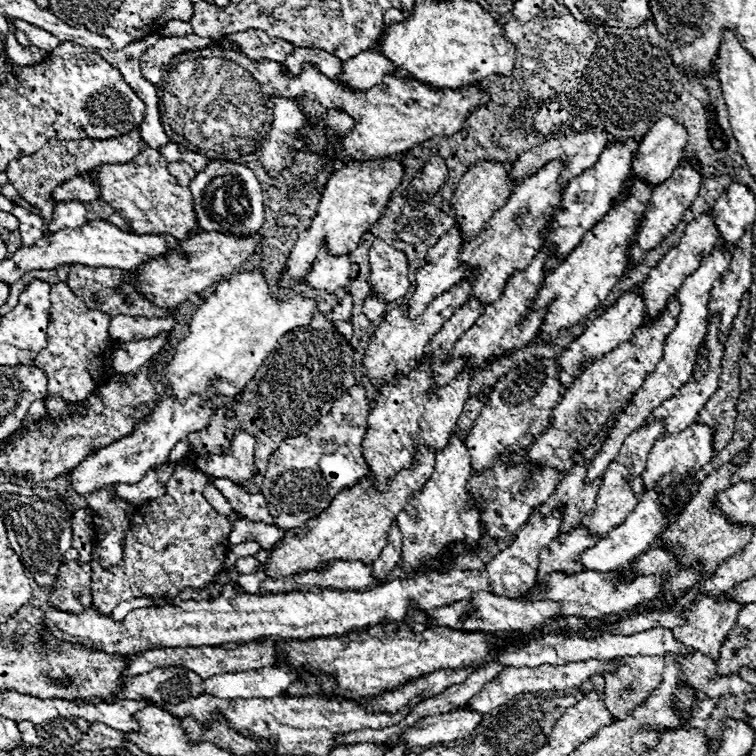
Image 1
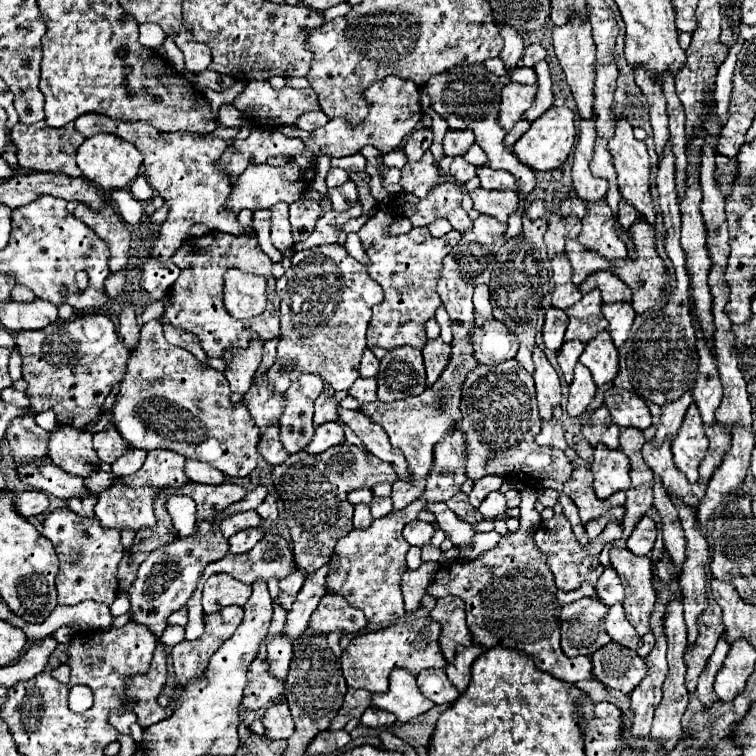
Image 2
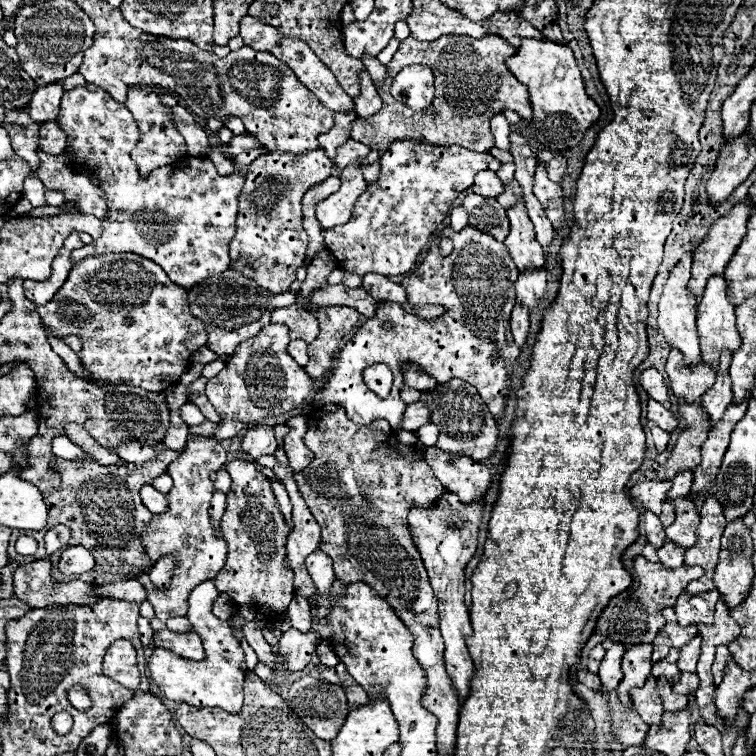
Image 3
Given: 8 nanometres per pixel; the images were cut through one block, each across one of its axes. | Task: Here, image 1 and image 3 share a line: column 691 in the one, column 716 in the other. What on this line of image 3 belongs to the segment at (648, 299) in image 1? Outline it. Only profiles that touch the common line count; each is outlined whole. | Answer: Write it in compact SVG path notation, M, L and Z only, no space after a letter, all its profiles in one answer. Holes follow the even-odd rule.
M744 198L740 200L740 204L736 204L728 214L724 214L716 224L712 224L708 236L704 238L704 242L696 248L694 252L694 264L692 264L692 278L688 282L688 290L700 300L704 288L706 288L706 282L710 276L714 274L724 274L726 270L726 264L732 260L736 248L740 246L742 238L746 236L746 220L750 218L752 214L752 204Z

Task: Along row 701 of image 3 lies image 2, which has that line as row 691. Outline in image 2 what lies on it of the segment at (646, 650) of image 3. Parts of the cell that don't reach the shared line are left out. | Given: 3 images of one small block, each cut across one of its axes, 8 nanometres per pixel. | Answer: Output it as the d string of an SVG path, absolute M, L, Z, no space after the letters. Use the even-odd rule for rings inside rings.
M610 642L592 654L594 676L610 688L630 694L646 676L644 660L630 648Z

